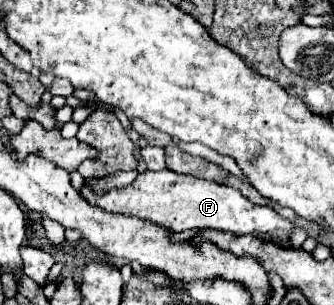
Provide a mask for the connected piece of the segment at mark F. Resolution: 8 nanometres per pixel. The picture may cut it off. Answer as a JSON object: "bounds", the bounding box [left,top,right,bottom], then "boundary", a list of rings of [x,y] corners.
{"bounds":[82,169,292,237],"boundary":[[[146,169],[138,173],[138,177],[130,185],[114,187],[102,195],[92,191],[88,185],[82,185],[82,197],[90,205],[98,205],[104,211],[136,215],[152,223],[166,225],[168,229],[174,231],[220,229],[220,231],[232,231],[236,235],[248,235],[258,231],[258,233],[272,233],[274,237],[288,237],[292,229],[292,223],[282,219],[274,209],[254,205],[230,185],[218,185],[198,177],[178,175],[170,169],[162,169],[162,171]]]}

